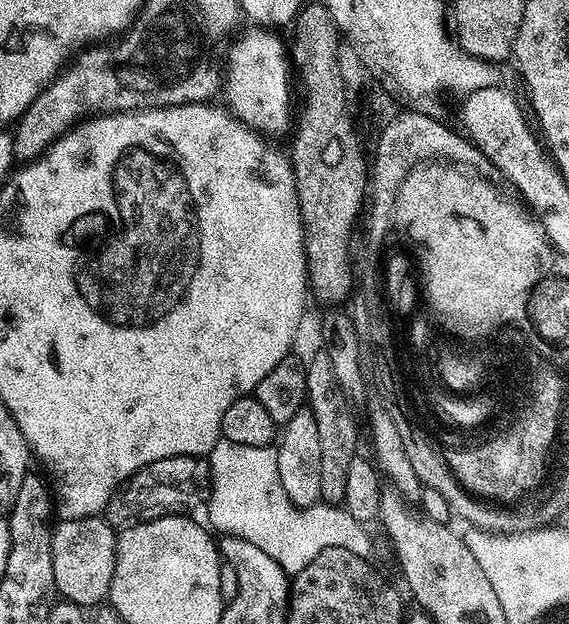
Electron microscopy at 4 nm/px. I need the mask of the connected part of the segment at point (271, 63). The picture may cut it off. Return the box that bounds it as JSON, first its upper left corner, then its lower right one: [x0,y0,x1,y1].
[225,28,293,135]

